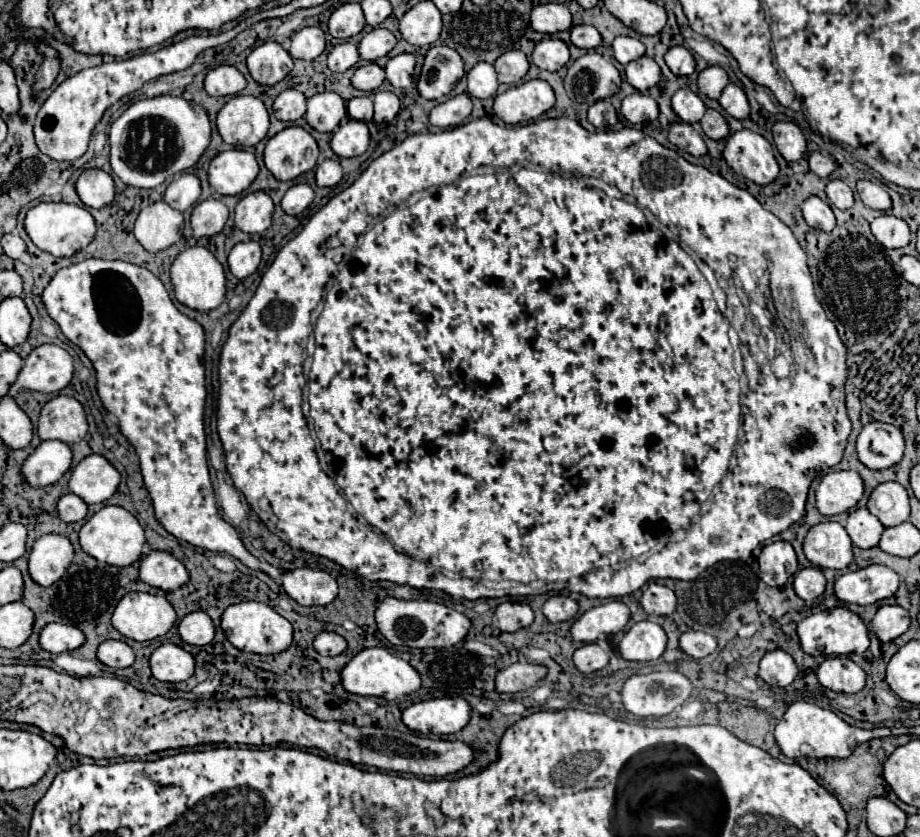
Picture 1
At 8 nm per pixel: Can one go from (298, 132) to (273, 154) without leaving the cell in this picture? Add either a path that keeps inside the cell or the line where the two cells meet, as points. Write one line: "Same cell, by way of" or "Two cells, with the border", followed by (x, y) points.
Same cell, by way of (290, 143)

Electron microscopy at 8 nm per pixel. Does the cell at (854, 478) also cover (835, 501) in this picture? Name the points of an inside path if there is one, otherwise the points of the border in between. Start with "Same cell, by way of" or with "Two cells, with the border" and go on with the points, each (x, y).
Same cell, by way of (844, 490)

